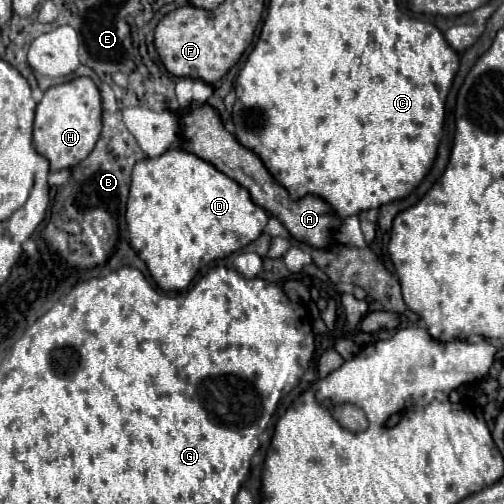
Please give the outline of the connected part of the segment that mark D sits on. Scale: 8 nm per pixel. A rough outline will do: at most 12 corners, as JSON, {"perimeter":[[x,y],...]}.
{"perimeter":[[185,149],[133,167],[131,247],[163,291],[267,211]]}

